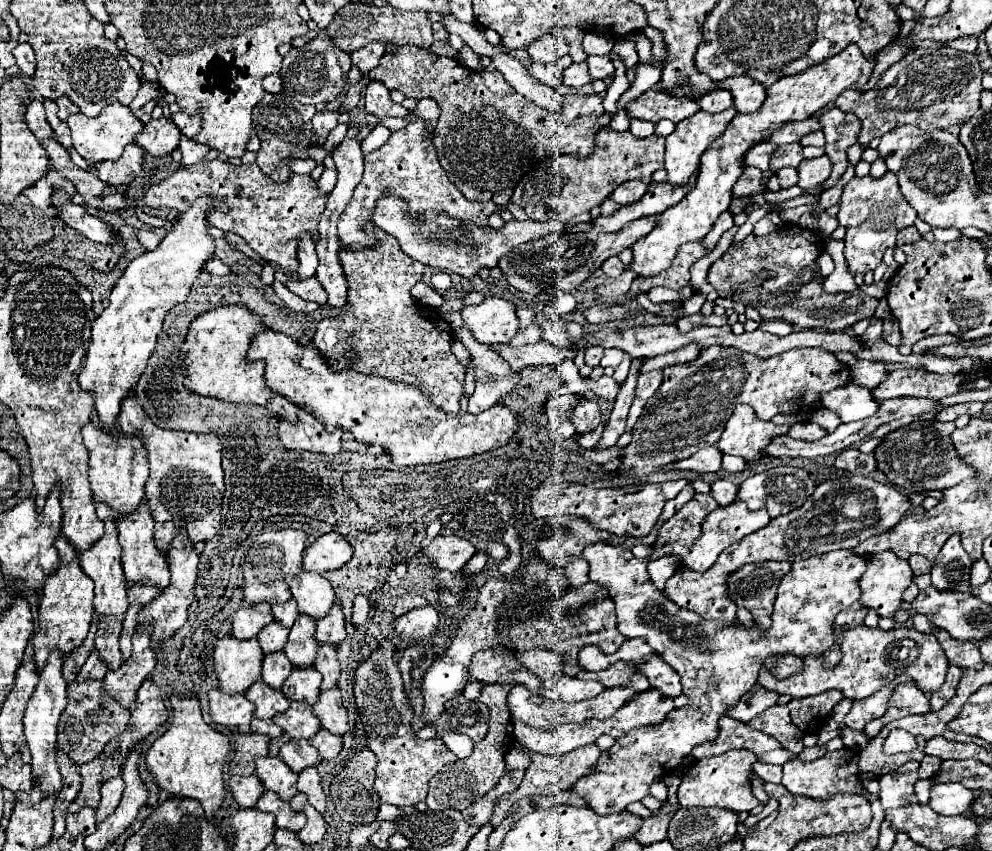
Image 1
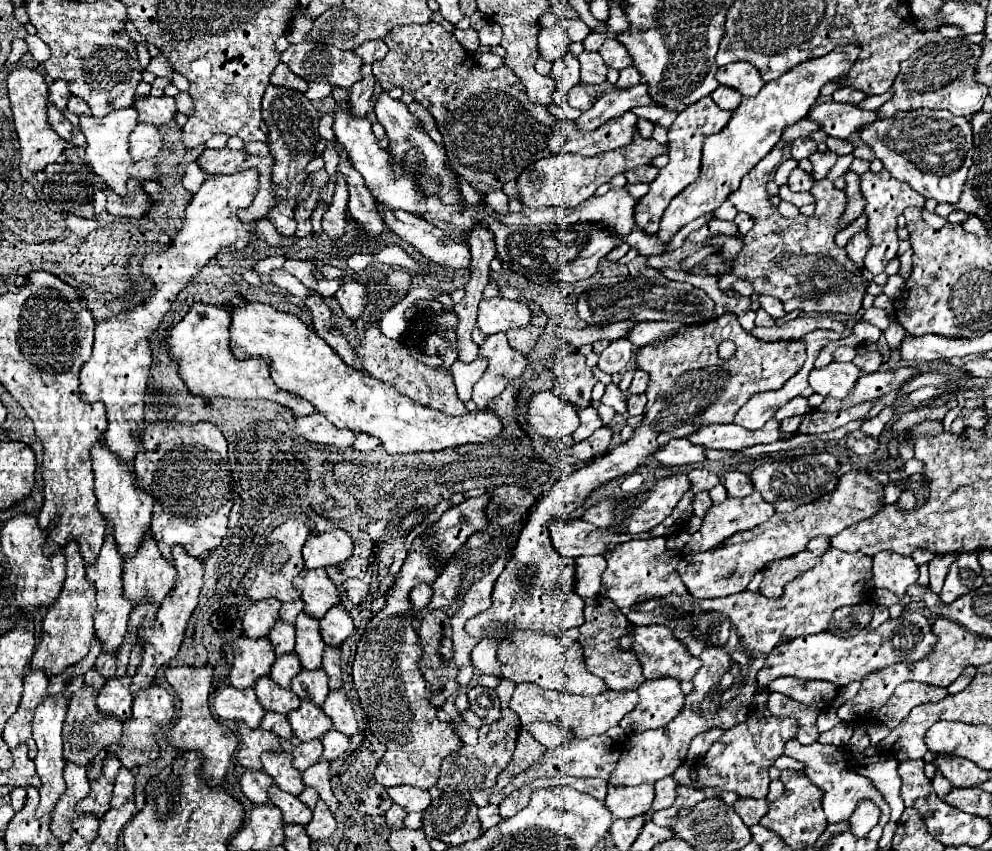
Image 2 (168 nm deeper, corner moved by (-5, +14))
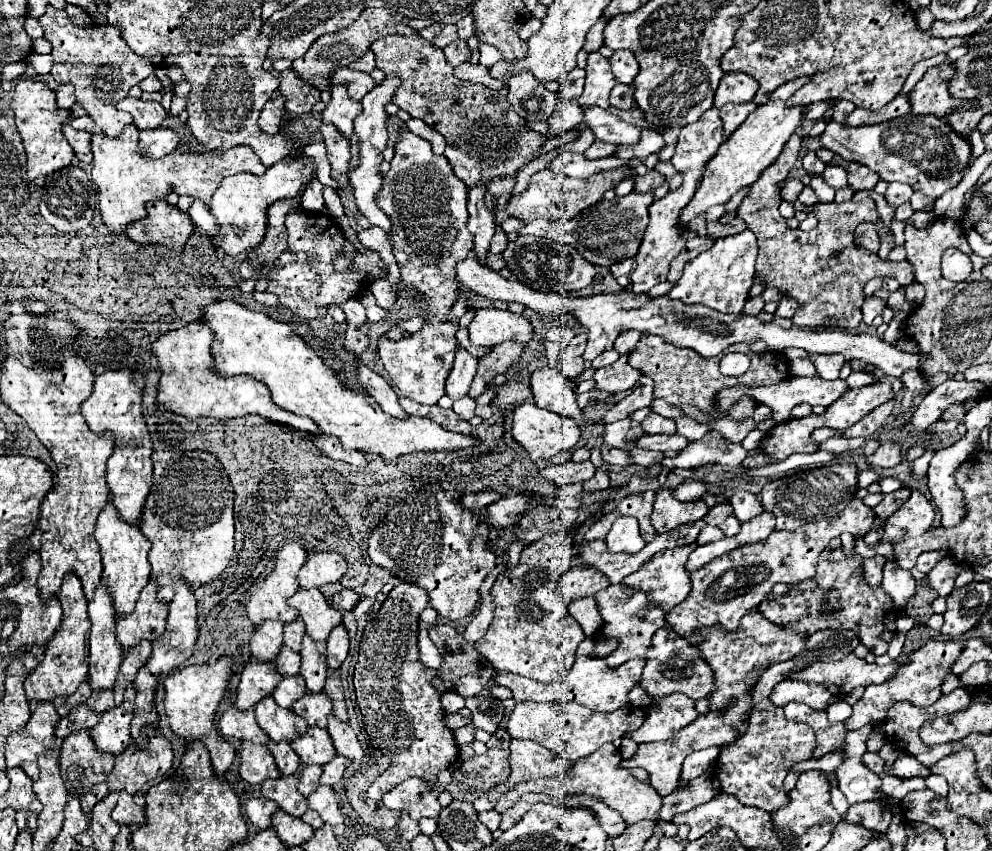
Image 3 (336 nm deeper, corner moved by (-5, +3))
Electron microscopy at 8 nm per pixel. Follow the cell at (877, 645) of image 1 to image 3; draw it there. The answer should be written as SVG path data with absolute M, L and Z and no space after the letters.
M854 653L840 661L828 663L812 663L802 667L800 671L790 671L786 679L804 681L804 683L820 683L824 685L836 699L844 699L854 687L870 685L870 683L884 683L888 677L896 675L898 669L904 667L898 659L890 661L888 665L880 667L876 663L868 663L866 659L858 659Z

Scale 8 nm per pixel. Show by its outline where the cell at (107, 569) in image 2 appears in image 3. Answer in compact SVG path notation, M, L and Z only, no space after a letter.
M102 583L96 587L92 603L88 603L88 615L92 621L90 629L90 673L88 681L92 689L112 689L120 663L122 663L122 645L116 637L116 609L112 609L112 595L106 591L108 587Z

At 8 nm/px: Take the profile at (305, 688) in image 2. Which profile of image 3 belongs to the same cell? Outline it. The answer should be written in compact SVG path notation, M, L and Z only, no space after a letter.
M320 691L320 693L304 693L304 697L300 697L294 705L292 711L300 717L304 717L308 721L308 725L316 725L316 727L326 727L326 717L332 713L332 703L330 697Z

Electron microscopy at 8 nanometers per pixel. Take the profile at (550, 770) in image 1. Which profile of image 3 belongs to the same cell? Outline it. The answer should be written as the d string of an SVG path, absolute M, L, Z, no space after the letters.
M612 743L602 745L602 747L600 747L598 751L594 751L592 755L588 755L588 757L576 761L574 767L572 767L564 777L553 778L553 781L552 778L544 778L538 782L536 779L526 781L526 783L518 783L512 791L504 793L504 795L498 799L496 811L498 811L498 813L506 811L508 807L512 807L520 797L530 793L530 791L537 794L545 792L544 794L549 796L551 801L552 799L556 800L557 805L561 807L563 806L563 798L567 795L588 793L588 795L594 795L594 797L602 799L606 805L614 807L614 809L622 815L622 819L624 819L628 825L638 823L638 821L642 821L642 819L656 819L658 813L660 813L660 807L662 807L662 797L660 797L650 785L636 781L636 779L630 775L628 769L620 767L620 761L622 761L620 751L618 751Z

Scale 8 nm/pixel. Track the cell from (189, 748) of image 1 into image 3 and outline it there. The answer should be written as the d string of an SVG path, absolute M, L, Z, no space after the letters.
M220 657L214 665L190 665L178 669L172 675L168 675L164 681L164 689L166 689L164 705L166 705L166 715L172 731L184 737L186 743L202 741L210 751L212 769L218 777L222 777L234 761L234 745L228 743L214 727L214 713L224 695L226 683L230 679L230 667L232 661L228 657Z

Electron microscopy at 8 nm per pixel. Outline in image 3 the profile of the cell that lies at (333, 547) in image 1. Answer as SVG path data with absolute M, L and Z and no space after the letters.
M334 551L310 553L302 569L298 571L300 589L312 589L312 587L336 583L342 579L346 569L348 565L340 553L334 553Z

